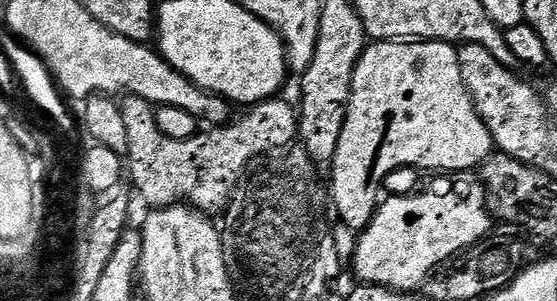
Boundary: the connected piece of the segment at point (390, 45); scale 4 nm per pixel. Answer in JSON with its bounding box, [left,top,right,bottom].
[330,42,494,233]

